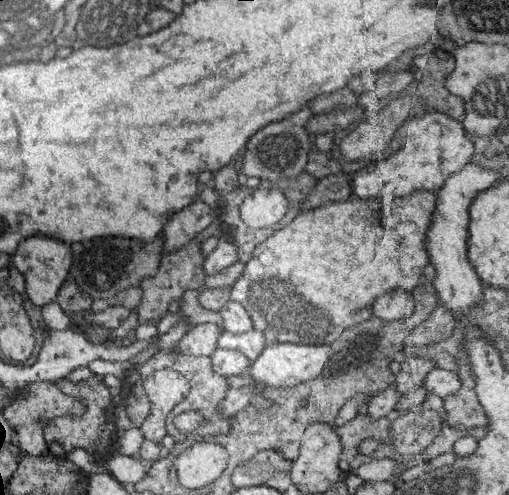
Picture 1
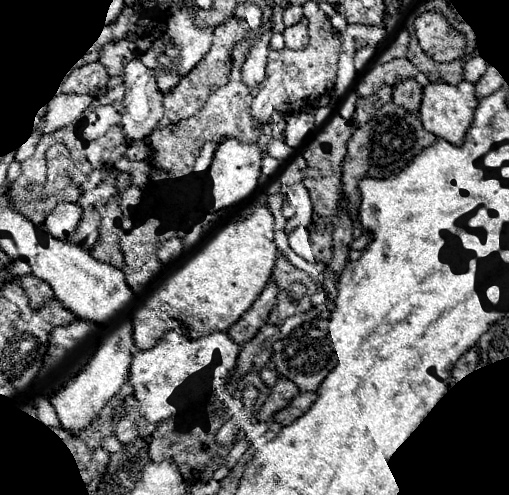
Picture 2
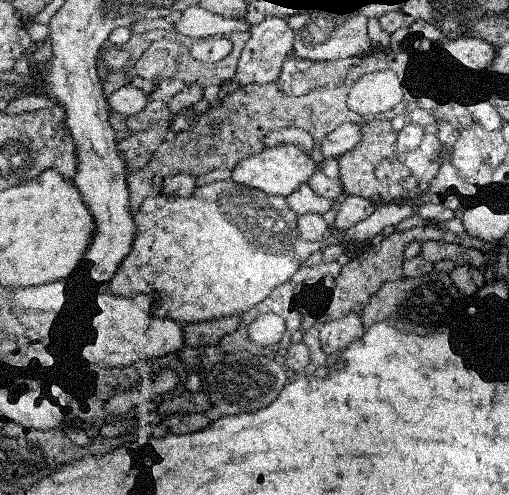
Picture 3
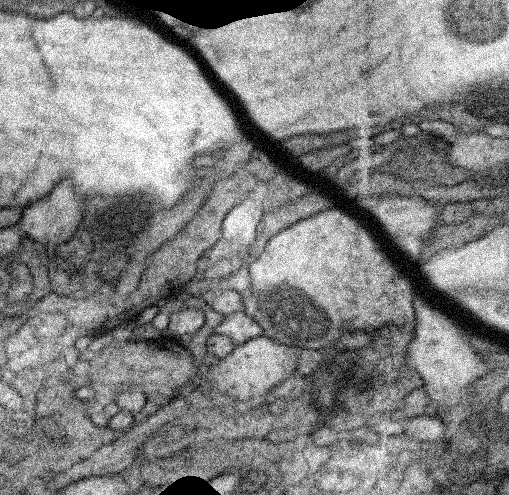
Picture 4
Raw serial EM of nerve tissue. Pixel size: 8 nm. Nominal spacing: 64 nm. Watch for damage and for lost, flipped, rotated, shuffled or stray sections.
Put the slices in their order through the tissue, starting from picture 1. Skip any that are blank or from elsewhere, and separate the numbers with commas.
1, 3, 2, 4

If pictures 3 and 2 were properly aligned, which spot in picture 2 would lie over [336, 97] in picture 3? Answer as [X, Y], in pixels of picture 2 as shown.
[227, 85]

